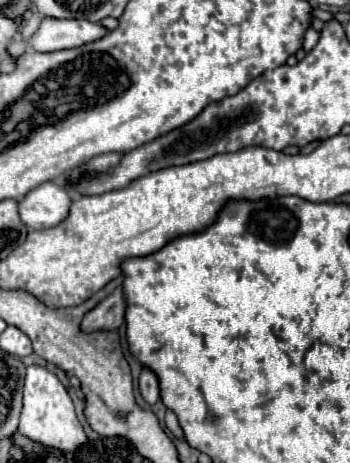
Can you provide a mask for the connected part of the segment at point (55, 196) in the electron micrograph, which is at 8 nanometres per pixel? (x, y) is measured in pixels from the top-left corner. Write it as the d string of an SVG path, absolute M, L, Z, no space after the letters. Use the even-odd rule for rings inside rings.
M44 182L18 202L18 214L28 230L42 230L60 224L70 208L70 194L56 182Z

